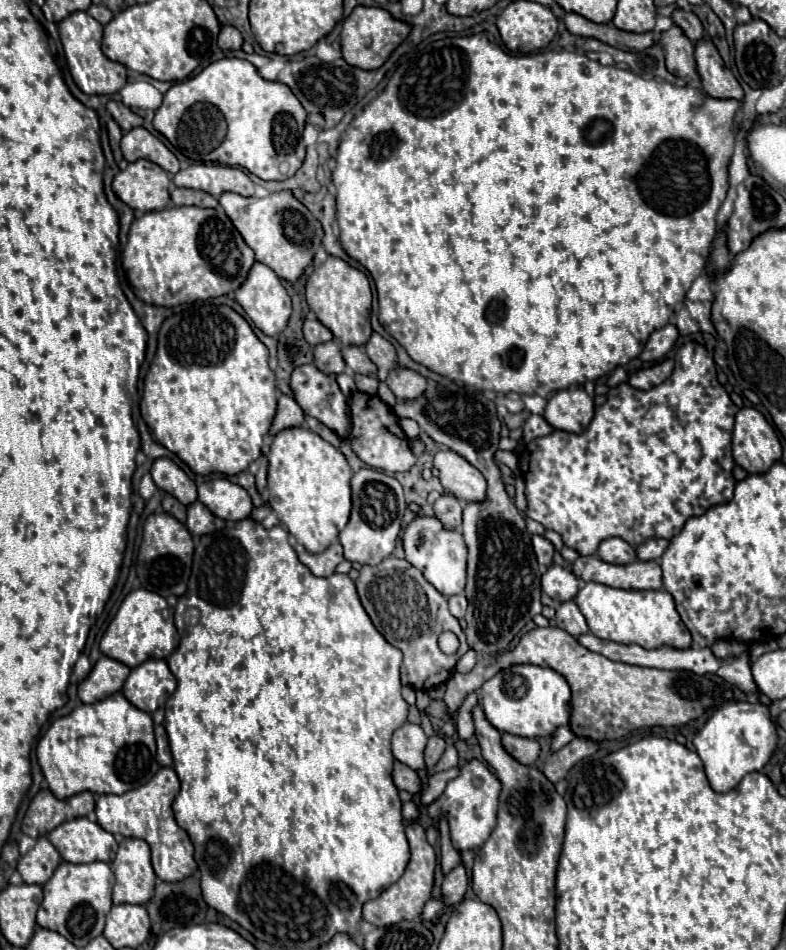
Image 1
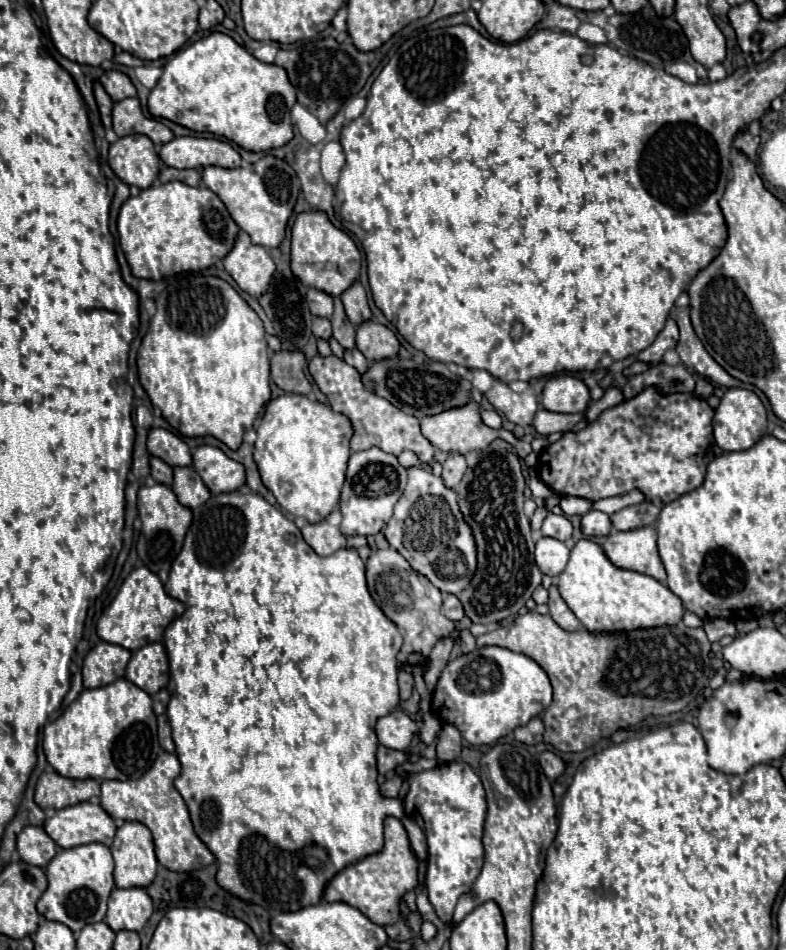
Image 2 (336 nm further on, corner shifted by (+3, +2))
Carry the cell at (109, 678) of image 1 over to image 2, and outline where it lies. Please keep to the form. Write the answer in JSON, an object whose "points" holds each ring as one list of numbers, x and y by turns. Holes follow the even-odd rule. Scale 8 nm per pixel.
{"points":[[106,641,92,647,84,657,84,665,82,665,84,687,94,689,98,685,108,685,110,681,122,677,130,655,132,653,128,649]]}

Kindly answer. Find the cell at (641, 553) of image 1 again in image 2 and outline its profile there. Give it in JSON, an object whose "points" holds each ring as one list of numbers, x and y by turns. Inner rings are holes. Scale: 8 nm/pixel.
{"points":[[642,501,638,505,630,505,630,507,616,511,614,515,610,515,610,519,618,531,630,531,636,527,644,527,644,525,654,523,658,513,660,513,658,505,654,505,652,501]]}

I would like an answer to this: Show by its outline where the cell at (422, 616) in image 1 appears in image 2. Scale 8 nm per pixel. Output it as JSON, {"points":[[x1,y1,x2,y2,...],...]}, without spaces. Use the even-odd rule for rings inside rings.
{"points":[[392,547,388,549,378,549,376,553,370,555,366,563,366,579,368,579,368,589,378,603,378,607,386,613,388,619,392,619,402,635,404,635,404,645,398,653,398,661,408,665,408,655,418,653,422,659,426,659,432,651,432,647,438,643,438,639,448,637,454,629,456,623,446,619,442,615,442,593,422,575,414,573,408,565,408,561]]}

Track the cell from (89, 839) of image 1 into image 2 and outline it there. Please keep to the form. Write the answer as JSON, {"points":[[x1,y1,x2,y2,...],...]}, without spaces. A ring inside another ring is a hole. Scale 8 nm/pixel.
{"points":[[90,801,58,809,54,817,46,819,44,829,64,849,84,843,102,843,110,847,116,833,114,819,102,805]]}

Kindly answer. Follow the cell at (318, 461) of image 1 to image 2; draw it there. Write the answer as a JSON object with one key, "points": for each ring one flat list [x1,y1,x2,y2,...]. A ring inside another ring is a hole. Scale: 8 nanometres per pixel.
{"points":[[280,395,270,399,258,425,254,461,262,483,274,493,278,505,294,517,322,521,338,505,350,457,352,423,346,415,306,395]]}

